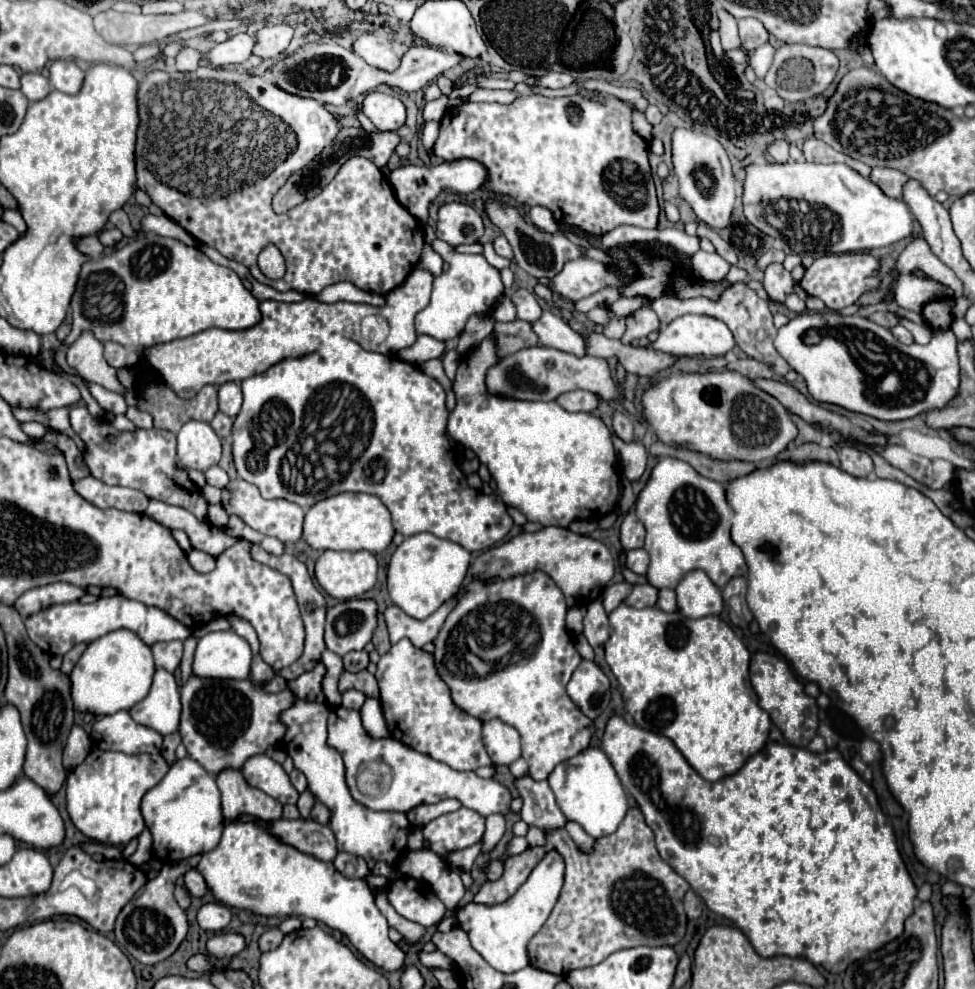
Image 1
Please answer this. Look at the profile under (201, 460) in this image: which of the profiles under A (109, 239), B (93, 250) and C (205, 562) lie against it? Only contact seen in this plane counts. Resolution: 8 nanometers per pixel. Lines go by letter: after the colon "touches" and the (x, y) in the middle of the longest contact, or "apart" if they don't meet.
A: apart
B: apart
C: apart

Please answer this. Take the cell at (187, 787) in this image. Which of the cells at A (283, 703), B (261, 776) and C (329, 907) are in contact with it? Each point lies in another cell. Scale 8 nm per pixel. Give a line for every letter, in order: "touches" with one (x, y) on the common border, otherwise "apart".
A: touches (201, 765)
B: apart
C: touches (219, 840)

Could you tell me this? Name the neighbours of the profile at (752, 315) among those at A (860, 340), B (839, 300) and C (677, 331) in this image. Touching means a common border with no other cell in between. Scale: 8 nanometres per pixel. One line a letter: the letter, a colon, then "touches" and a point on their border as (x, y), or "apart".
A: touches (779, 353)
B: apart
C: touches (711, 317)

